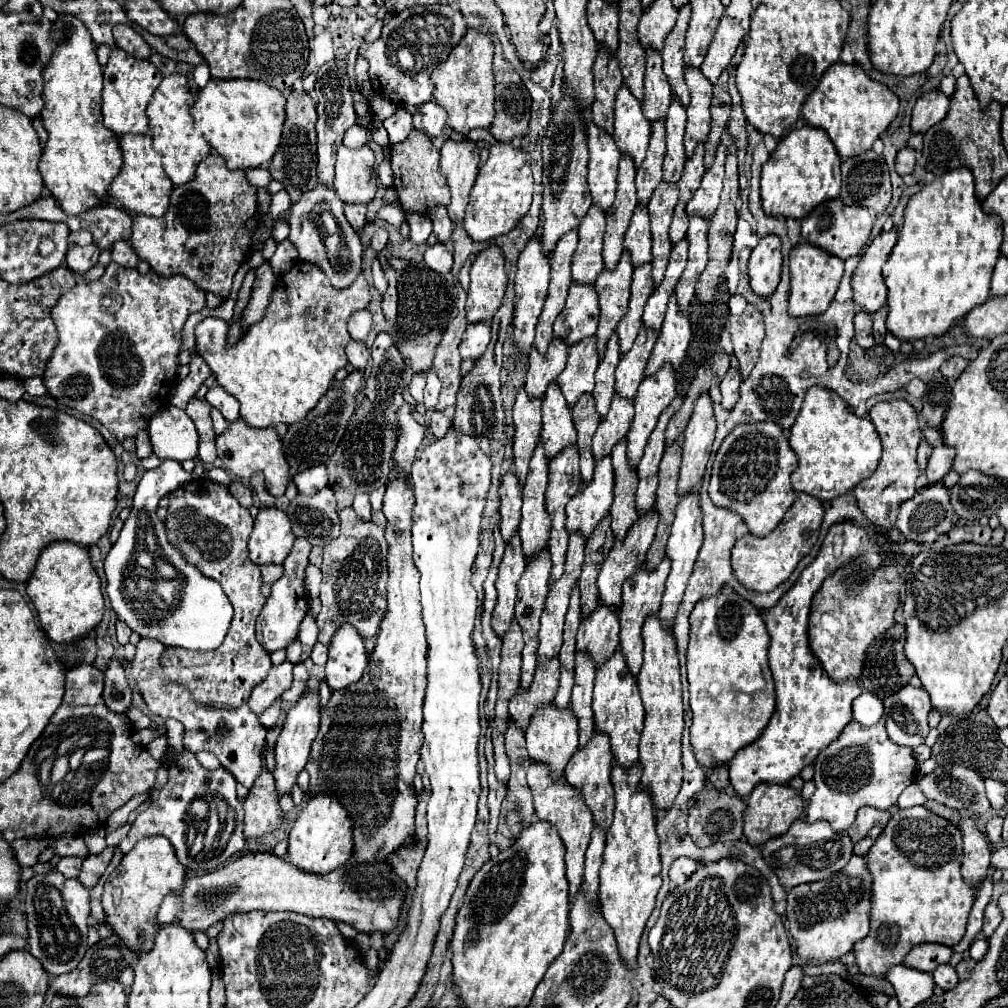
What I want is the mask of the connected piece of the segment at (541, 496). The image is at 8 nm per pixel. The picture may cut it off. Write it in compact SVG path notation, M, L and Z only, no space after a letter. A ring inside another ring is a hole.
M539 440L529 464L529 474L523 490L523 508L521 508L523 518L519 524L519 534L525 558L543 550L549 538L551 516L545 508L547 486L549 486L549 458L545 456L543 444Z

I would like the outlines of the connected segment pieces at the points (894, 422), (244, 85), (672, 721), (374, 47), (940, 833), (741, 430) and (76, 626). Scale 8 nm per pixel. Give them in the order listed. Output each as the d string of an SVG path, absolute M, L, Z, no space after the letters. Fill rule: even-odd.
M907 400L879 402L871 408L869 416L881 436L883 456L879 460L877 470L869 478L861 480L861 484L855 486L853 494L857 498L859 508L871 522L881 526L883 530L891 530L897 520L899 504L913 498L917 490L915 482L917 482L919 470L917 470L915 458L917 458L917 446L923 440L923 432L919 428L919 414Z
M215 80L199 92L191 116L205 140L227 160L231 170L257 168L275 154L285 122L285 96L259 80Z
M657 614L647 616L643 624L643 666L637 676L641 700L645 706L645 728L639 742L639 762L643 764L641 784L651 790L657 810L665 810L673 804L677 790L683 780L681 764L681 738L683 738L683 702L681 702L681 680L679 680L679 656L677 642L671 628L665 628Z
M449 4L413 6L395 14L383 26L379 40L363 42L359 48L359 56L369 62L373 90L403 108L417 108L421 102L429 102L433 98L433 84L429 74L433 68L445 62L465 32L467 24L463 14Z
M925 806L897 810L891 816L889 824L865 858L871 876L871 930L853 946L855 964L859 966L861 974L885 978L889 968L903 964L907 952L921 942L939 942L945 946L955 946L961 942L967 928L967 916L975 900L961 878L961 856L963 836L959 826L953 822L933 814Z
M773 422L739 424L721 442L713 462L709 496L713 504L743 516L747 528L755 536L767 536L783 520L795 502L789 474L797 468L797 456L791 450L783 430Z
M57 540L41 552L35 570L27 580L27 594L35 604L41 628L59 644L69 644L87 636L103 618L101 582L91 564L89 552L69 540Z

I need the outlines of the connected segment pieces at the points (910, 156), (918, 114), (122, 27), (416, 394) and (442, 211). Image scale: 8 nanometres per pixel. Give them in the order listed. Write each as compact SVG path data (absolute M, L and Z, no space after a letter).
M901 148L897 154L897 162L895 162L897 174L903 178L903 176L911 174L913 168L915 168L915 152L911 148Z
M933 90L925 96L921 96L913 108L911 116L911 132L913 134L923 134L937 122L945 118L949 110L949 96L941 94L939 90Z
M117 24L117 26L113 26L113 36L115 36L115 44L117 44L121 50L125 50L127 54L137 56L137 58L141 58L141 60L149 58L149 54L151 54L149 44L147 44L147 42L143 40L143 36L137 34L131 26L127 26L127 24Z
M415 374L411 384L409 384L409 392L411 392L415 404L423 404L423 388L425 388L425 376L423 374Z
M437 206L437 210L433 210L431 222L433 222L433 234L437 236L437 240L441 244L449 244L451 240L451 232L453 232L453 222L447 216L447 208L445 206Z

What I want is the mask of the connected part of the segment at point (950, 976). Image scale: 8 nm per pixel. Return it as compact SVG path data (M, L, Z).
M941 964L935 968L933 972L933 978L935 978L935 984L943 990L951 990L959 984L959 978L957 978L957 972L951 964Z

